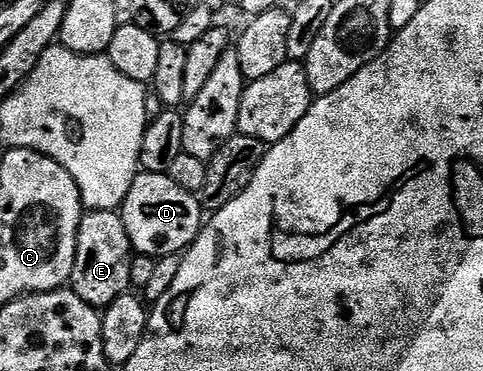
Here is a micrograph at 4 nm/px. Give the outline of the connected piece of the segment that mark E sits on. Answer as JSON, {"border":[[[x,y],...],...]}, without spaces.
{"border":[[[88,211],[79,224],[77,234],[77,254],[73,262],[73,274],[69,281],[70,287],[89,306],[100,310],[108,308],[119,296],[128,295],[132,287],[131,262],[133,249],[131,239],[125,230],[125,222],[118,211]]]}

